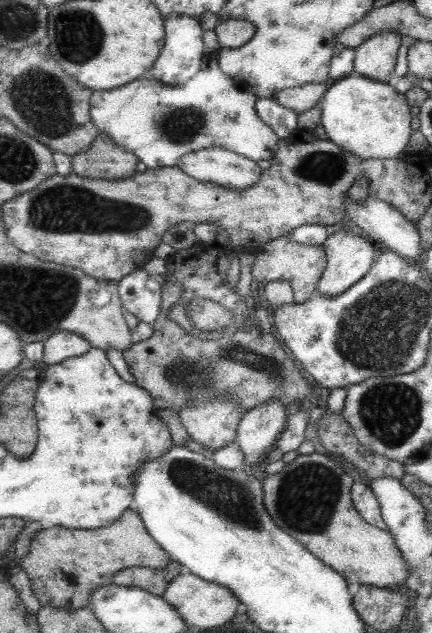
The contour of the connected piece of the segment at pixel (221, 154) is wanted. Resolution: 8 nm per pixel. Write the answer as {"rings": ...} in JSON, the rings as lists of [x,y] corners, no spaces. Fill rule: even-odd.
{"rings":[[[221,146],[182,156],[177,166],[201,182],[214,182],[238,192],[258,184],[264,171],[256,161]]]}

